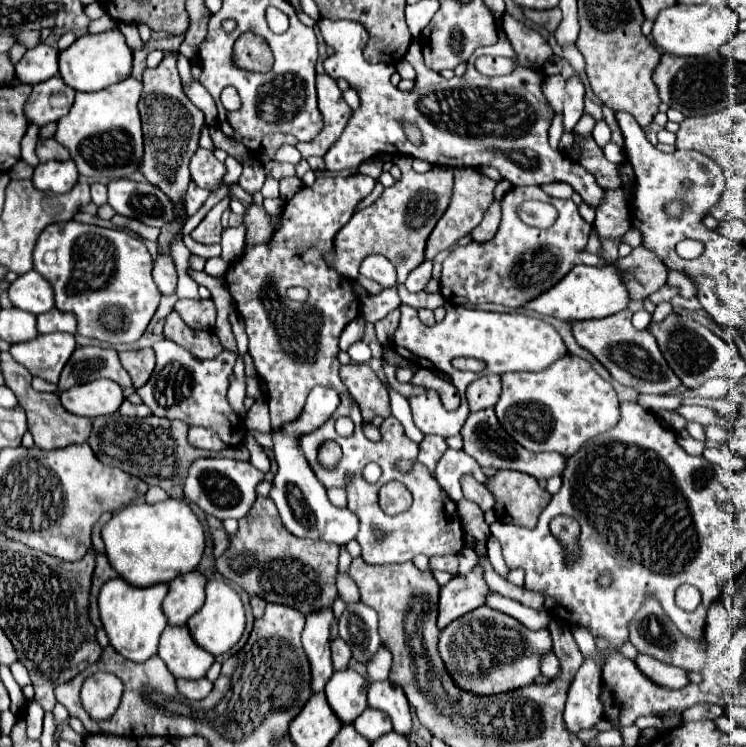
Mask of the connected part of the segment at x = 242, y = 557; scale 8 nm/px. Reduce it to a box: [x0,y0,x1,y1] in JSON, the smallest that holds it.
[216,497,340,615]

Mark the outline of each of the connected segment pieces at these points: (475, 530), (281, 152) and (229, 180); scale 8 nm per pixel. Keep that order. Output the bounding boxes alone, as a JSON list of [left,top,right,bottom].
[[458,499,490,541],[274,145,302,165],[222,157,242,185]]

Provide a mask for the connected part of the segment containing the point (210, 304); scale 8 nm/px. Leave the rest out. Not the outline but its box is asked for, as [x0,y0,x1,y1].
[174,299,216,331]

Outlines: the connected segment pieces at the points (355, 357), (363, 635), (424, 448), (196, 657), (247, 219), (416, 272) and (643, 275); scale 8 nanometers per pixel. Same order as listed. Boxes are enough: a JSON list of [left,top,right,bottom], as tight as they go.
[[348,341,370,363],[338,603,380,665],[418,435,448,473],[160,627,214,679],[242,205,272,245],[404,261,432,293],[614,247,668,301]]

